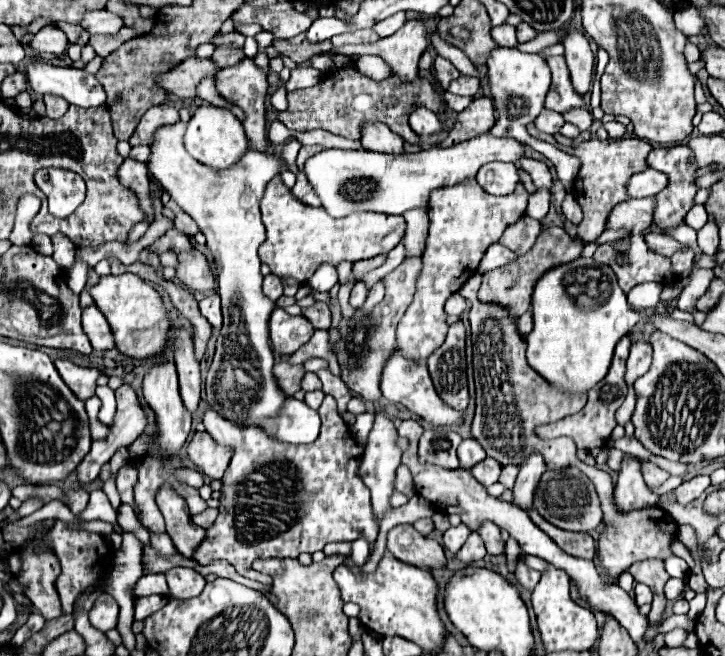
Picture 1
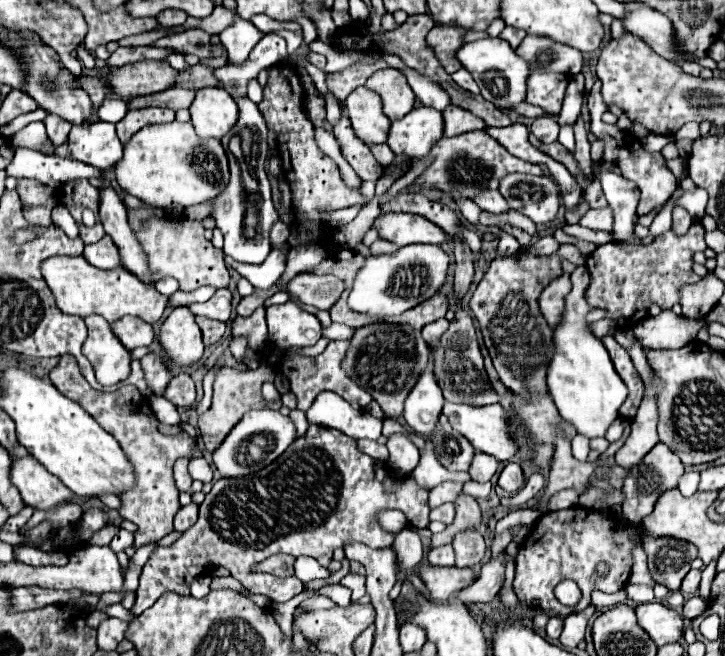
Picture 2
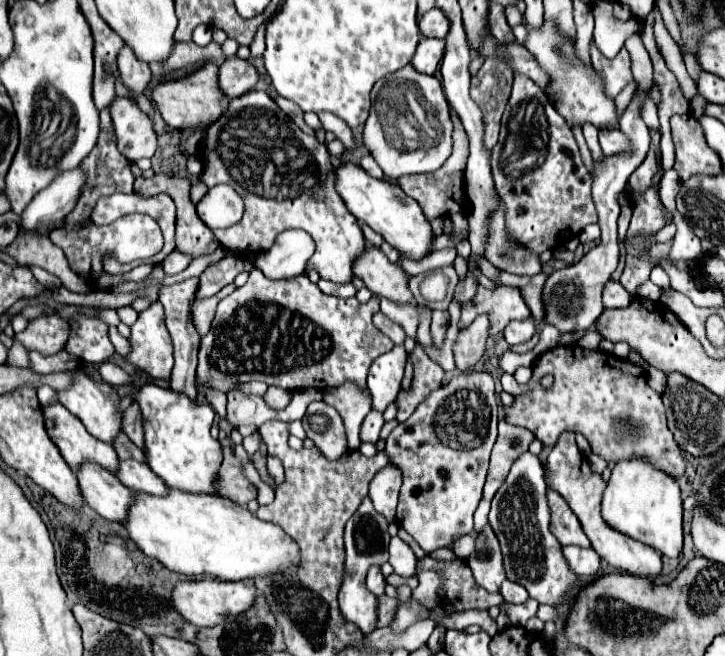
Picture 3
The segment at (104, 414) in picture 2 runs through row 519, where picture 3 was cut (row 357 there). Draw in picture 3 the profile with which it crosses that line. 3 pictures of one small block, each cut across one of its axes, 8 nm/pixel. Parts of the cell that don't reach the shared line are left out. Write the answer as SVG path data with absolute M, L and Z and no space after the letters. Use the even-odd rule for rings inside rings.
M158 302L140 312L138 320L132 324L130 352L126 360L134 368L144 370L154 378L170 378L174 366L174 348L164 326L162 306Z

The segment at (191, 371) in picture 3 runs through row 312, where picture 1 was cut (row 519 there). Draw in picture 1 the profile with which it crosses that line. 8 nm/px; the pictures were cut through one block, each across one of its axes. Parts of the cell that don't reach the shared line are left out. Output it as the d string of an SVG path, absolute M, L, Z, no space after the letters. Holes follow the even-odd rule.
M170 486L160 488L156 494L156 504L166 520L166 532L170 534L174 546L184 558L192 558L196 546L204 540L204 528L192 524L188 506Z

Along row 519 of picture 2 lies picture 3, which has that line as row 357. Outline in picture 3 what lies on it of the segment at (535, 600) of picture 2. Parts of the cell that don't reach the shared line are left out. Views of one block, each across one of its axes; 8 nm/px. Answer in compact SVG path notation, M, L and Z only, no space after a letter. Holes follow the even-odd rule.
M556 346L534 364L530 388L530 394L518 396L514 406L506 408L506 422L528 428L542 444L554 446L562 432L574 430L582 432L592 452L606 462L632 456L652 462L674 478L684 474L682 450L666 426L662 398L648 386L646 372L628 360L580 346ZM544 374L554 376L552 388L540 384Z

